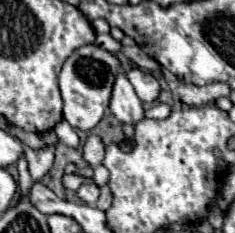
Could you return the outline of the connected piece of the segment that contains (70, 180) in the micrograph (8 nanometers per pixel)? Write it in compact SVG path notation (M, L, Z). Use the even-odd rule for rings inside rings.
M64 174L62 176L62 184L64 184L64 188L68 188L68 190L78 190L82 184L90 184L92 182L92 178L86 178L86 176L78 176L78 174Z

